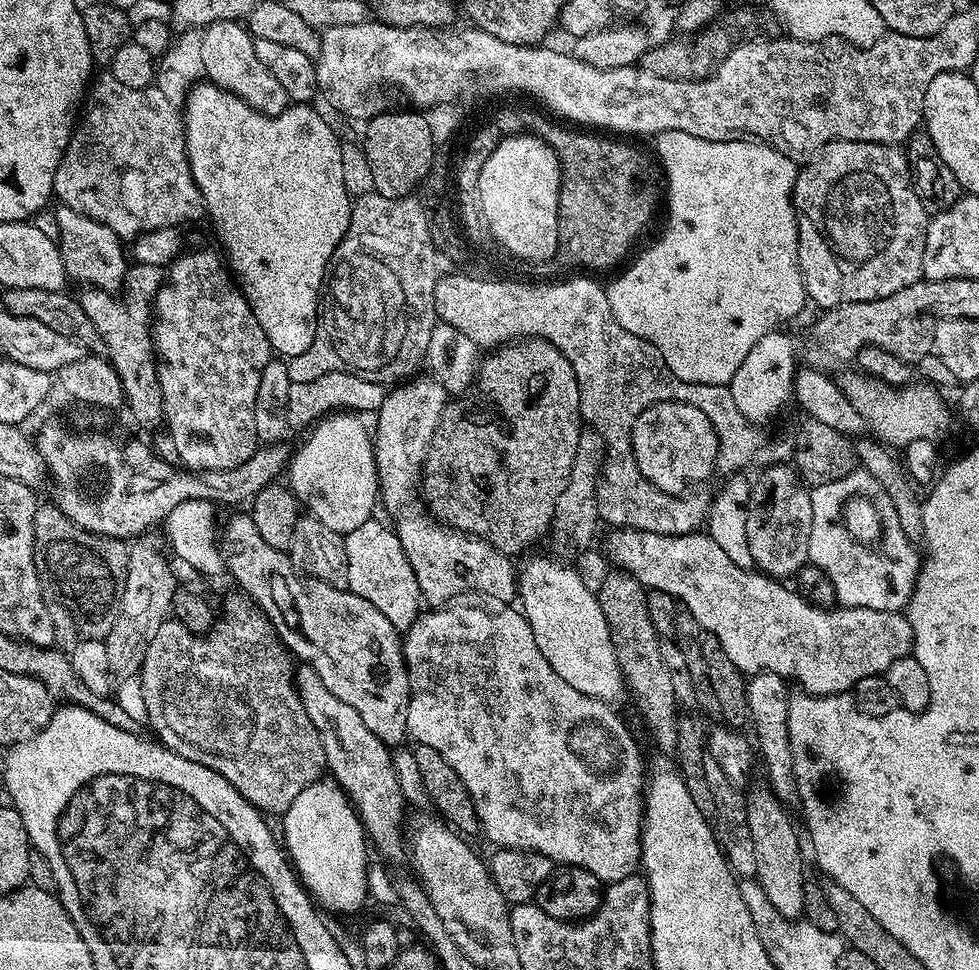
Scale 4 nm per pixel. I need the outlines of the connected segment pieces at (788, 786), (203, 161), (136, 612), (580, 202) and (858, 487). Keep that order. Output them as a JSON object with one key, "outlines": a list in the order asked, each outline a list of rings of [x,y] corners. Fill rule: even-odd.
{"outlines":[[[[757,672],[747,681],[750,728],[756,731],[754,737],[758,756],[764,759],[764,768],[768,771],[770,787],[779,800],[795,801],[796,779],[794,778],[794,762],[790,754],[790,730],[788,729],[788,692],[786,682],[778,674]]],[[[200,82],[192,90],[193,92],[188,96],[188,101],[182,104],[188,161],[194,182],[204,199],[207,219],[212,219],[212,224],[216,227],[216,236],[220,239],[221,246],[224,247],[225,253],[223,252],[223,255],[226,257],[227,267],[230,269],[240,291],[248,299],[254,318],[258,318],[258,326],[262,326],[273,353],[280,358],[291,358],[298,354],[306,354],[306,350],[310,350],[318,331],[318,305],[322,300],[322,285],[326,280],[328,263],[334,254],[334,250],[340,245],[346,234],[352,213],[352,200],[347,194],[346,185],[343,181],[342,140],[336,137],[335,130],[308,104],[293,103],[282,114],[267,116],[258,110],[254,110],[246,102],[242,102],[242,98],[222,90],[217,84]]],[[[148,534],[139,537],[128,549],[128,577],[120,599],[118,618],[114,626],[110,626],[110,634],[103,639],[106,654],[110,657],[110,670],[117,681],[124,680],[120,682],[131,681],[128,680],[131,676],[132,679],[139,677],[146,646],[154,634],[158,634],[158,626],[169,619],[172,599],[178,587],[167,558],[150,537]]],[[[582,130],[579,136],[568,136],[567,132],[552,132],[552,142],[550,146],[556,151],[556,157],[560,160],[562,169],[562,248],[568,251],[568,256],[576,264],[581,264],[584,268],[608,268],[611,264],[616,264],[624,256],[624,232],[628,236],[640,236],[644,232],[644,227],[652,220],[652,211],[656,208],[656,203],[662,200],[662,184],[656,181],[658,168],[648,161],[648,156],[644,152],[639,152],[636,148],[631,148],[628,144],[623,144],[623,139],[609,138],[607,135],[593,134],[591,131]]],[[[863,470],[852,472],[846,478],[838,478],[838,482],[817,484],[811,493],[814,518],[808,558],[811,563],[826,570],[826,574],[830,574],[837,601],[846,608],[904,612],[912,597],[916,576],[920,573],[922,556],[919,551],[916,553],[912,549],[915,547],[908,541],[906,534],[902,534],[902,526],[898,526],[898,514],[894,510],[894,502],[890,502],[890,494],[882,490],[874,474]]]]}

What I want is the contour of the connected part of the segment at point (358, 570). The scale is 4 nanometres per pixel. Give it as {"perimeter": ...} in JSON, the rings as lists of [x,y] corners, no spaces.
{"perimeter":[[[373,518],[362,522],[358,530],[350,530],[344,536],[348,567],[347,589],[358,594],[358,598],[366,598],[370,606],[382,610],[382,614],[386,614],[386,619],[390,621],[390,626],[403,634],[420,615],[422,597],[418,578],[414,578],[414,570],[410,568],[410,558],[406,556],[402,542],[398,542],[395,531],[385,524],[379,518]]]}

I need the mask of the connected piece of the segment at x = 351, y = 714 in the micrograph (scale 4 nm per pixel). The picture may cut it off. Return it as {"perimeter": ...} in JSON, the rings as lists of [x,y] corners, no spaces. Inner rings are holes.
{"perimeter":[[[304,666],[295,673],[296,688],[300,691],[302,706],[313,726],[322,738],[326,750],[327,771],[331,779],[347,792],[351,803],[360,814],[365,831],[373,845],[378,844],[381,852],[396,860],[406,852],[406,836],[400,833],[400,823],[404,820],[406,801],[404,792],[398,782],[398,774],[394,774],[392,752],[389,745],[383,744],[362,722],[358,710],[354,706],[346,706],[342,698],[334,698],[326,686],[322,686],[322,678],[311,666]]]}

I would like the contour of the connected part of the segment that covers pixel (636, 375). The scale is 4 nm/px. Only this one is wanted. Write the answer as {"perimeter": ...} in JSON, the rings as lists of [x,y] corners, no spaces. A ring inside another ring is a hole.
{"perimeter":[[[453,271],[451,275],[441,275],[436,281],[436,315],[443,323],[449,324],[455,330],[460,330],[484,350],[492,350],[497,346],[515,342],[521,337],[548,340],[560,348],[562,354],[566,354],[566,358],[574,366],[574,374],[578,378],[580,387],[580,414],[583,423],[591,431],[600,435],[606,449],[602,465],[602,483],[600,484],[600,519],[605,525],[612,524],[608,526],[616,530],[633,528],[639,532],[670,534],[671,536],[681,536],[705,527],[706,517],[710,512],[709,497],[692,496],[696,494],[688,494],[683,498],[671,496],[669,492],[658,490],[658,486],[644,479],[644,475],[638,470],[638,462],[634,458],[632,449],[632,427],[638,414],[642,414],[642,410],[650,406],[671,400],[698,406],[698,410],[702,410],[702,414],[706,414],[706,418],[710,418],[710,422],[716,427],[720,442],[716,472],[719,475],[722,474],[721,477],[727,478],[733,474],[743,473],[744,467],[755,456],[761,455],[760,432],[756,429],[759,427],[753,421],[747,420],[742,410],[738,410],[731,387],[726,384],[710,386],[709,384],[682,382],[682,378],[678,378],[674,370],[670,370],[658,346],[654,346],[641,336],[622,338],[619,324],[612,319],[608,294],[603,283],[600,285],[596,280],[587,280],[586,277],[580,276],[577,280],[566,281],[565,284],[555,282],[550,288],[530,288],[528,285],[515,282],[513,278],[488,280],[489,278],[478,276],[464,276],[459,271]]]}

